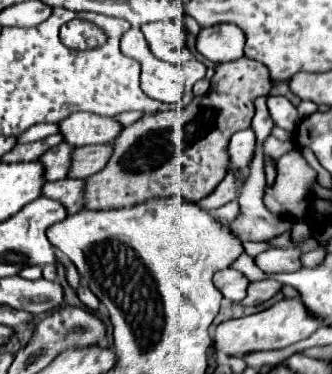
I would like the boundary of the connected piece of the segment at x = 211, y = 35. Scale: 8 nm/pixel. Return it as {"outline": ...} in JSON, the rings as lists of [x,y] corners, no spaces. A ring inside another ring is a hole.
{"outline":[[[234,24],[202,28],[196,38],[196,50],[216,64],[238,60],[244,56],[244,32]]]}

